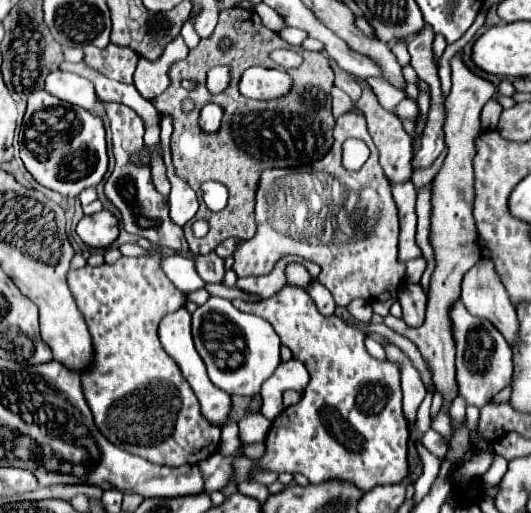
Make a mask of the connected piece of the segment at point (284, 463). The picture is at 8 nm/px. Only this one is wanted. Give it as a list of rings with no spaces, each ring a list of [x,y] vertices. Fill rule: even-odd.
[[[288,286],[280,290],[276,296],[266,298],[262,302],[244,302],[232,300],[232,304],[248,314],[256,314],[268,320],[276,334],[280,336],[282,344],[288,346],[296,360],[306,364],[310,372],[310,384],[306,386],[302,400],[290,408],[286,408],[276,422],[266,440],[266,454],[264,458],[252,462],[250,458],[242,456],[236,460],[236,482],[248,478],[254,466],[268,468],[274,472],[300,472],[304,474],[310,484],[320,484],[330,478],[350,480],[358,484],[362,490],[372,490],[382,484],[400,484],[406,478],[406,442],[410,436],[408,420],[402,412],[402,390],[400,390],[400,370],[392,362],[378,362],[374,360],[364,348],[364,334],[354,330],[342,322],[338,316],[322,316],[308,294],[300,288]]]

